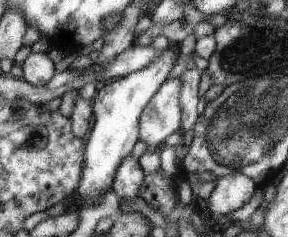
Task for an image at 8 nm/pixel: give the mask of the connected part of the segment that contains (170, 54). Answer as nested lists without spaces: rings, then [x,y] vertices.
[[[169,43],[160,54],[145,64],[141,69],[130,74],[109,80],[101,89],[95,91],[91,99],[92,124],[85,136],[85,147],[83,154],[83,165],[80,180],[73,195],[82,202],[78,209],[99,193],[105,193],[111,188],[115,170],[121,160],[133,149],[138,140],[138,123],[143,107],[159,86],[167,79],[169,71],[173,67],[178,54],[180,43]]]

